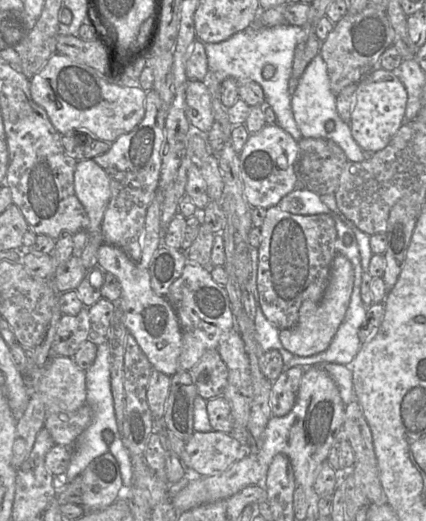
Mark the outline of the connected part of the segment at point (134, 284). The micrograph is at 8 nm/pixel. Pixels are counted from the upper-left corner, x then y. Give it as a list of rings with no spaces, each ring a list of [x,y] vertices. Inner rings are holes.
[[[107,243],[99,247],[97,258],[98,266],[119,280],[121,295],[113,303],[120,310],[128,333],[135,338],[155,370],[173,376],[178,371],[181,352],[180,324],[167,299],[153,292],[148,269],[139,267],[122,249]]]

